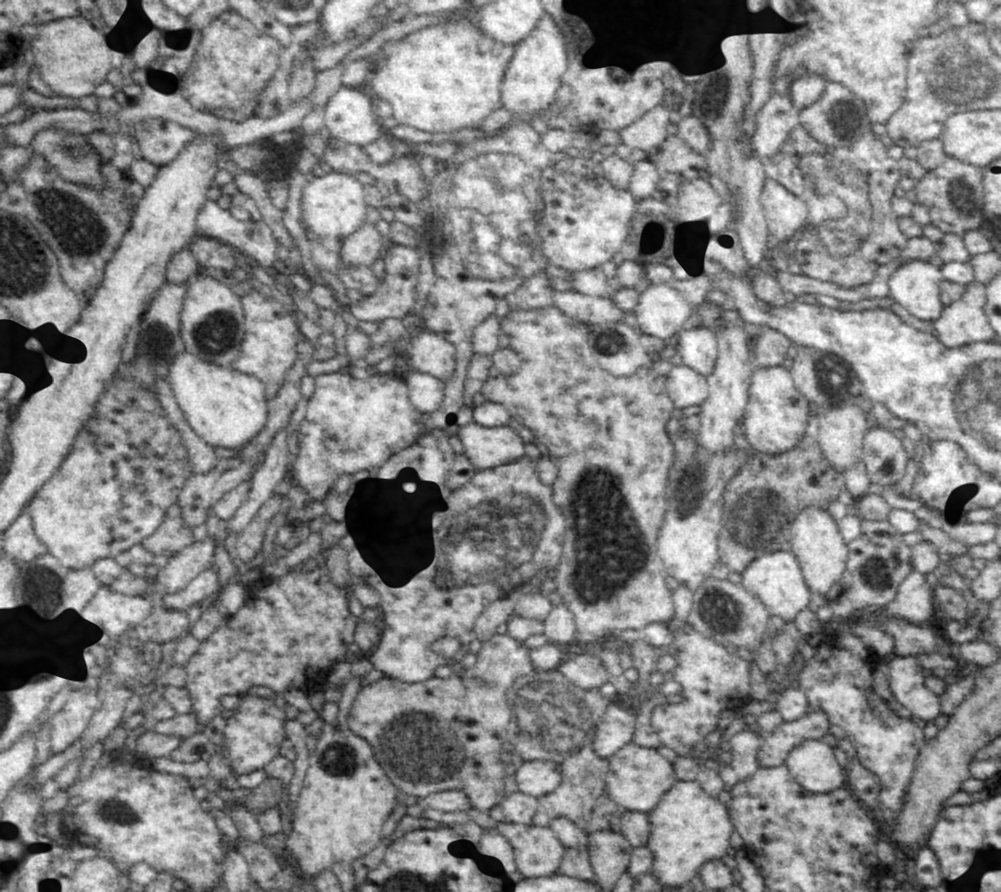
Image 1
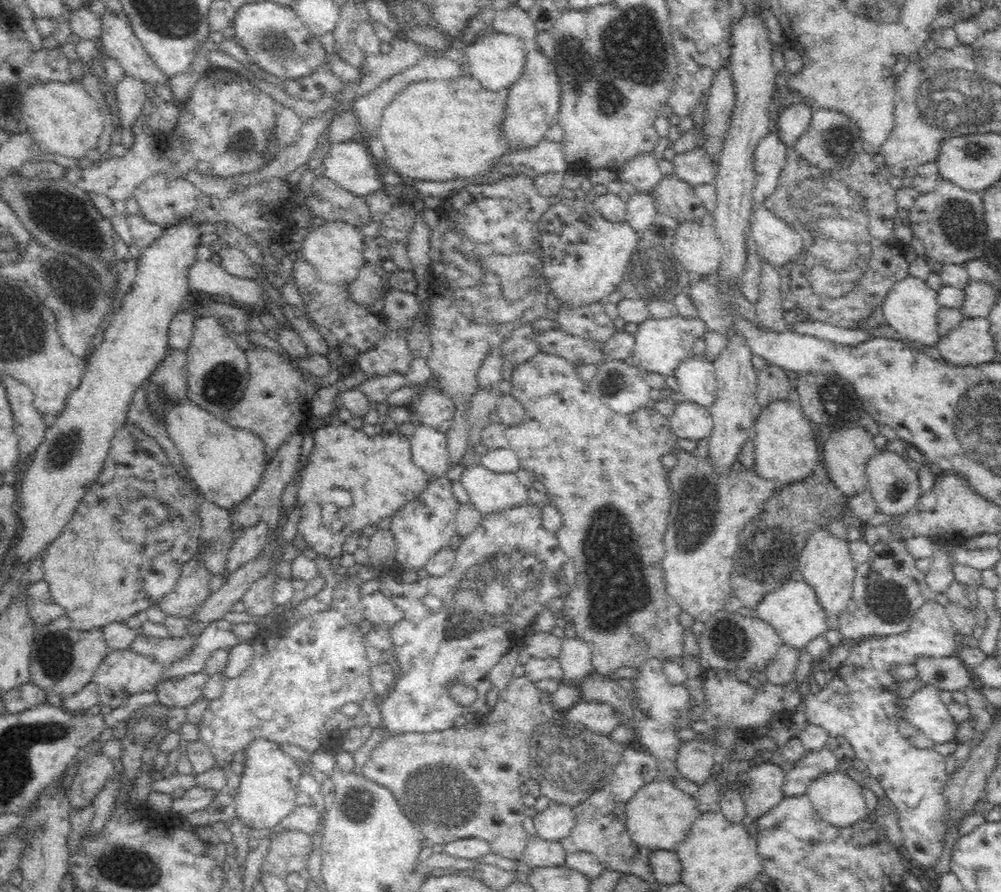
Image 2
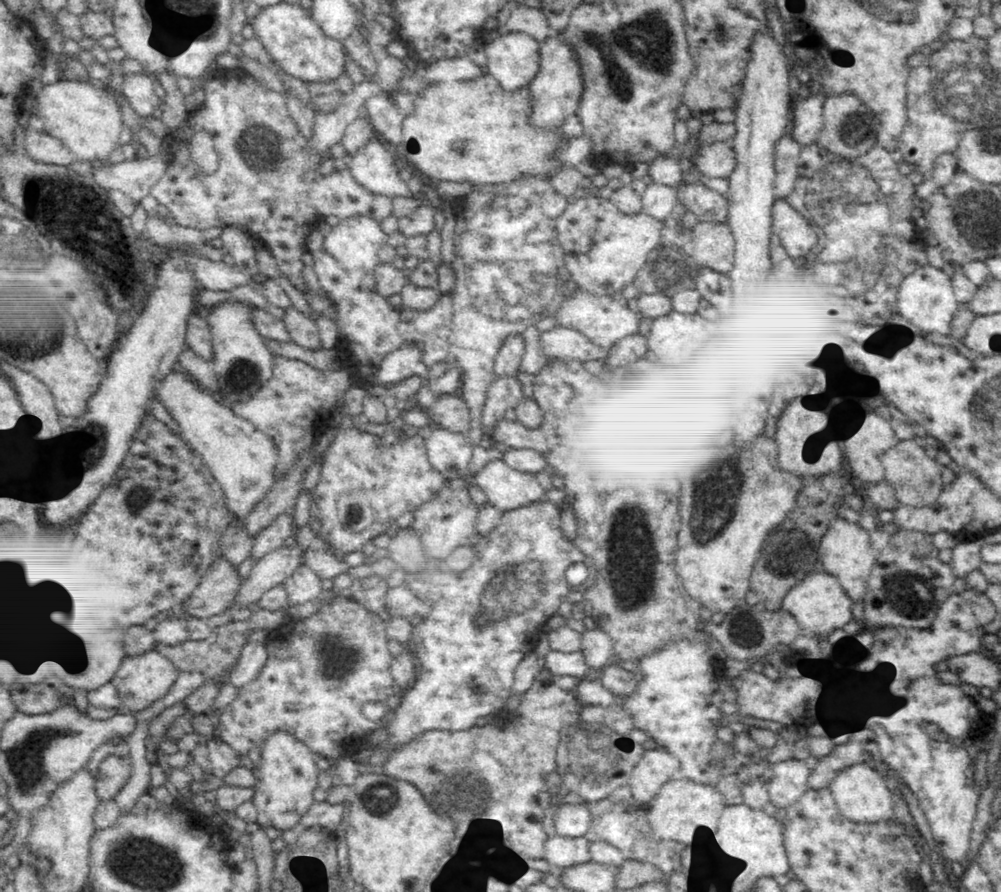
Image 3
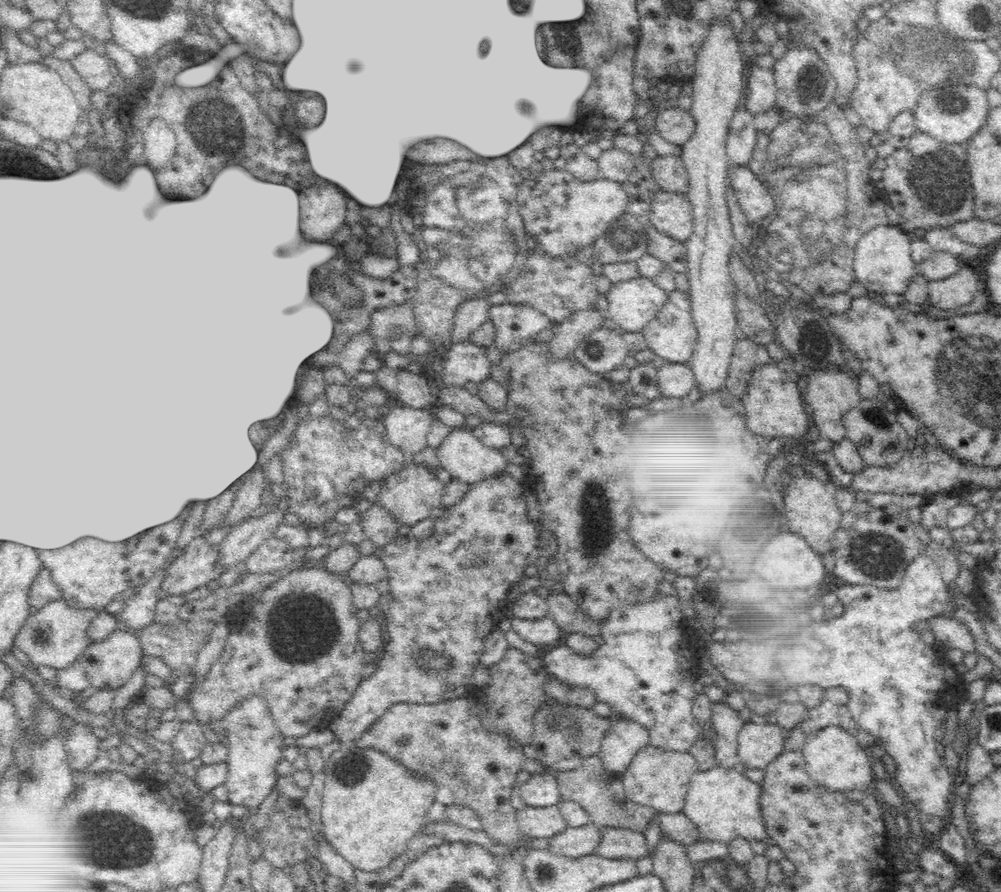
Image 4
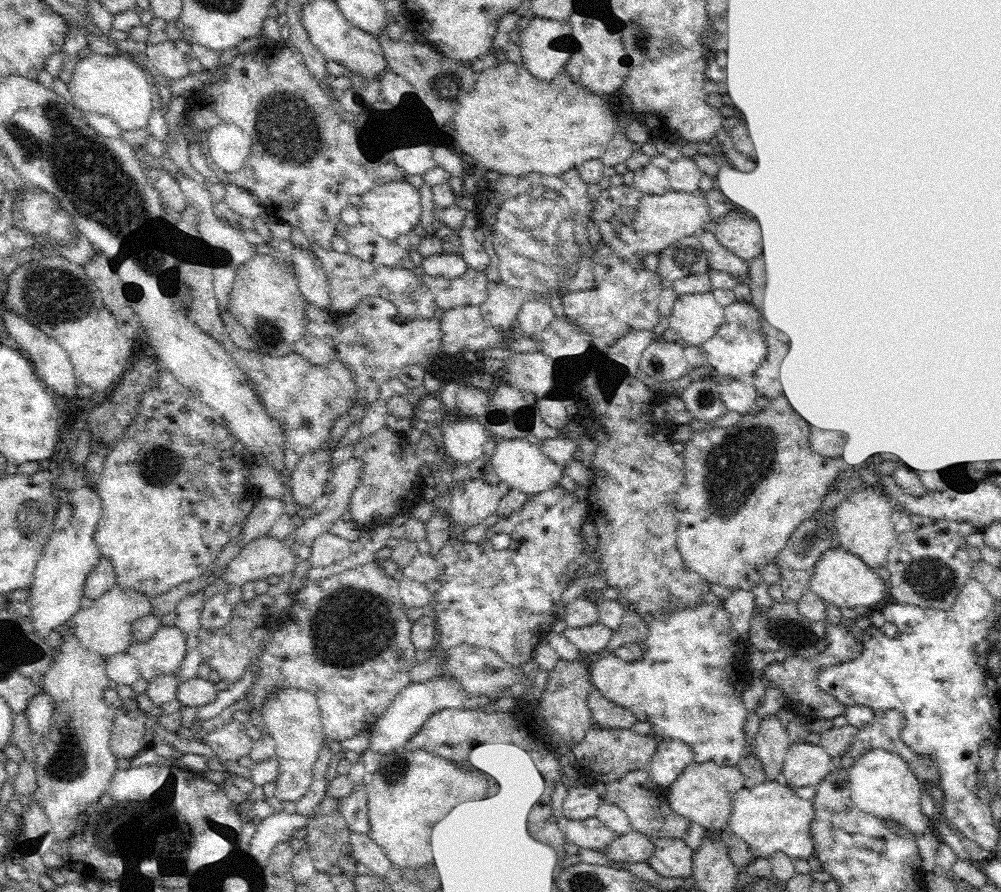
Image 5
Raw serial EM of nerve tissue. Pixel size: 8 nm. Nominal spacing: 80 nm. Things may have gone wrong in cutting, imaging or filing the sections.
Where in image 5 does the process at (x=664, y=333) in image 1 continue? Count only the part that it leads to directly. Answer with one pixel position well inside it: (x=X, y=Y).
(x=696, y=316)

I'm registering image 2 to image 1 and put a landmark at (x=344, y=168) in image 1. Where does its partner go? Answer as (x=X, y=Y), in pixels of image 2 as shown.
(x=337, y=220)

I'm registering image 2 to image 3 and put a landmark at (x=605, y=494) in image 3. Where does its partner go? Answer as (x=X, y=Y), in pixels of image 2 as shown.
(x=587, y=497)

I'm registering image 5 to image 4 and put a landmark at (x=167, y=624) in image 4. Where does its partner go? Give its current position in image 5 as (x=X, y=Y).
(x=217, y=620)

